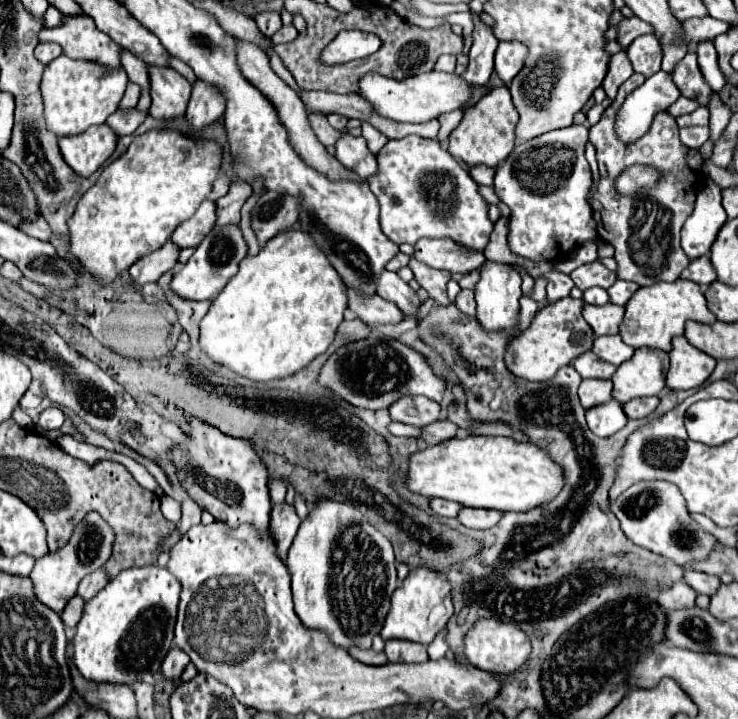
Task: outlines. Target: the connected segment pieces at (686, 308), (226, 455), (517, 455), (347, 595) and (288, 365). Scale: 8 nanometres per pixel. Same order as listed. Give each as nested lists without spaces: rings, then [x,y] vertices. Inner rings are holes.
[[[675,280],[675,282],[657,282],[651,286],[643,286],[635,292],[631,302],[625,306],[625,320],[621,326],[621,338],[625,344],[633,348],[659,348],[669,352],[671,350],[671,338],[683,334],[683,326],[687,320],[697,320],[703,324],[713,324],[717,318],[707,308],[705,296],[701,288],[691,280]]]
[[[191,420],[191,442],[187,446],[177,446],[171,456],[187,494],[203,510],[213,514],[217,522],[223,522],[229,528],[251,524],[259,534],[269,530],[273,504],[267,490],[267,470],[263,470],[263,462],[255,458],[255,452],[247,442],[239,442],[213,426]]]
[[[469,434],[465,438],[459,438],[459,436],[449,438],[445,442],[427,446],[425,450],[411,454],[405,486],[411,492],[421,494],[425,498],[445,498],[445,500],[459,502],[467,508],[493,508],[499,512],[507,512],[507,510],[527,512],[543,502],[549,502],[551,498],[555,498],[555,494],[559,494],[559,490],[563,488],[563,474],[559,466],[535,444],[521,444],[505,436],[493,438],[493,436]]]
[[[317,502],[299,526],[299,534],[287,554],[287,568],[291,572],[295,614],[305,628],[325,632],[329,642],[343,650],[353,646],[363,650],[371,648],[371,642],[381,632],[389,612],[391,594],[397,588],[397,570],[391,542],[379,534],[379,530],[375,530],[359,510],[351,510],[351,506],[343,506],[339,502]]]
[[[287,230],[287,234],[271,238],[257,256],[245,258],[239,264],[239,272],[223,288],[219,298],[213,300],[199,324],[199,346],[215,364],[227,366],[231,372],[247,380],[271,382],[287,378],[303,370],[313,358],[329,348],[345,308],[347,298],[343,298],[343,280],[335,268],[329,266],[325,254],[315,250],[315,242],[311,242],[309,234]]]

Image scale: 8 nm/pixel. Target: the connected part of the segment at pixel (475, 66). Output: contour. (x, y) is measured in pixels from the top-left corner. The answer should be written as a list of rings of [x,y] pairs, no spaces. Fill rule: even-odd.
[[[473,14],[475,30],[473,30],[473,46],[469,52],[469,66],[461,74],[461,78],[471,84],[471,88],[481,88],[489,82],[489,76],[493,72],[493,56],[497,50],[499,40],[491,34],[491,28],[485,26],[479,16]]]

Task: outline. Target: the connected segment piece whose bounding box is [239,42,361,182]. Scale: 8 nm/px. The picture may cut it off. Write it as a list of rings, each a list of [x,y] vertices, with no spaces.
[[[239,42],[239,66],[241,66],[241,70],[245,72],[247,80],[253,82],[255,86],[259,86],[259,90],[263,90],[263,94],[267,94],[267,98],[271,98],[271,102],[275,102],[275,108],[279,110],[279,120],[283,122],[283,126],[287,126],[287,130],[289,130],[289,134],[291,134],[293,146],[297,148],[297,152],[301,154],[301,158],[307,160],[307,164],[315,166],[319,172],[323,172],[323,174],[327,174],[327,176],[333,176],[333,178],[351,178],[351,180],[357,180],[357,182],[361,180],[359,176],[355,176],[355,174],[351,174],[349,170],[345,170],[345,166],[341,166],[339,160],[337,160],[335,156],[331,156],[331,154],[325,150],[325,146],[317,140],[313,128],[309,126],[309,120],[307,120],[309,112],[307,112],[305,104],[303,104],[301,98],[297,96],[297,92],[291,90],[291,88],[271,70],[271,66],[269,66],[269,56],[263,54],[263,50],[259,50],[257,46],[251,46],[249,42]]]

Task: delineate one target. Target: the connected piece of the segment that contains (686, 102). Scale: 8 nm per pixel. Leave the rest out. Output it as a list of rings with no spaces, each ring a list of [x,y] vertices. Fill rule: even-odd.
[[[679,98],[679,100],[675,100],[673,106],[667,108],[667,112],[669,112],[673,118],[677,118],[677,116],[681,116],[681,114],[689,114],[689,112],[693,112],[695,108],[697,108],[695,102],[691,102],[689,98]]]

